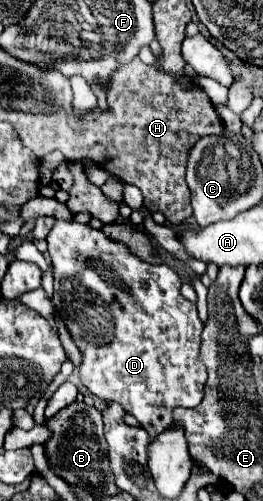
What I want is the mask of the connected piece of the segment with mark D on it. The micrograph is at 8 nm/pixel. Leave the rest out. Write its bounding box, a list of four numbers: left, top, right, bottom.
[46,220,206,438]

